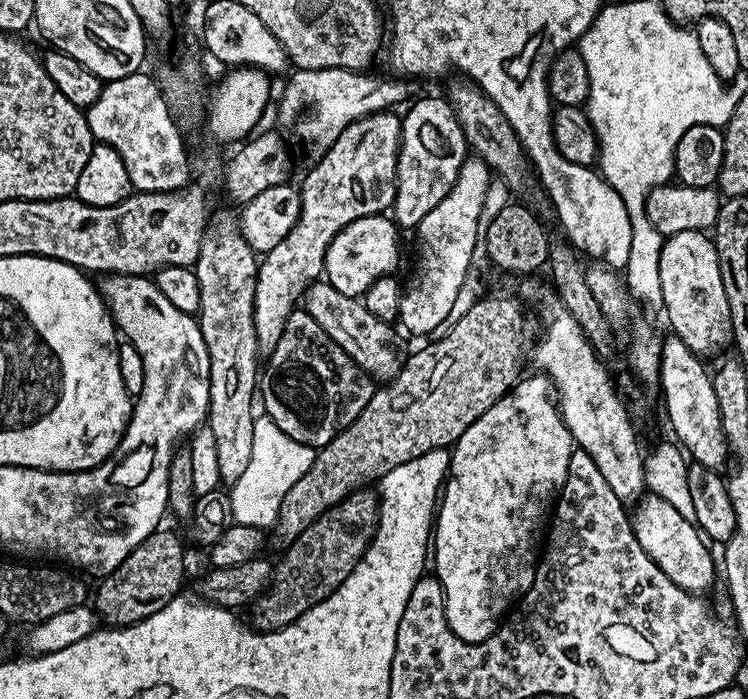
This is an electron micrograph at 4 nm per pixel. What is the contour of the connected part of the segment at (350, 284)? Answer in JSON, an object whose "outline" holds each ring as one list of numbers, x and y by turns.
{"outline":[[387,215,367,216,350,222,330,242,324,259,324,276,327,283,347,296,363,297,367,288,374,286,378,278,389,275,396,264,396,251,400,248,400,236,395,220]]}

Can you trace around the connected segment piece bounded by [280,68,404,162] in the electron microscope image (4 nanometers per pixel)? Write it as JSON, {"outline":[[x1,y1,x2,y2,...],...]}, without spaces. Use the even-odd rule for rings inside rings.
{"outline":[[301,68,299,70,293,71,293,76,289,78,288,85,284,88,284,97,280,100,280,124,284,128,292,128,296,124,296,119,299,116,304,116,308,112,308,117,305,120,300,120,296,124,296,136,301,140,302,143,308,147,308,156,309,161,315,162,320,160,325,154,326,150,329,146,333,144,334,141,338,138,338,134,342,134,342,130,346,130,346,126,350,126,356,120,361,120,363,116,369,116,372,112,383,112,385,110,395,109,397,106,395,104,400,104,404,100,404,88,400,84,383,84,380,80,375,80,374,77,368,76,372,74,365,74,363,71,359,72,351,72,350,70,346,70,345,68,323,68,322,70,306,70,305,68]]}

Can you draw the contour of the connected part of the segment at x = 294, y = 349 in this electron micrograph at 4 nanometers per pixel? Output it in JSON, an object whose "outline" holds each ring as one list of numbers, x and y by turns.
{"outline":[[303,310,292,312,290,318,286,318,286,330,282,330,282,338,278,338,278,346,274,346,274,350,267,357,267,360,263,365,262,375,258,380,258,392,262,397,262,404,264,400,263,411,276,423,278,430,282,430,282,434,290,434,290,438,294,438,294,442,302,442,306,446,317,450,326,447,338,433,346,430,346,426,350,426,350,422,354,422,354,418,358,418,358,414,362,414,362,410,366,410,366,402,370,402,374,391,374,381,372,377,365,374,364,371,333,342,330,334,326,334,326,330,322,330,322,326,318,326,318,322,314,322,314,318,310,318,310,314]]}

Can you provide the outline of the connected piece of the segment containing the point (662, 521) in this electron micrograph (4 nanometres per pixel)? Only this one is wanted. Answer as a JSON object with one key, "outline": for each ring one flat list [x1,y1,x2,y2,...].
{"outline":[[654,493,641,499,637,507,631,522,642,550,646,550,648,557,659,566,662,574,666,574,666,578,670,578,670,582,682,586,682,590,687,592,704,594,718,580,718,564,712,561,712,552,707,548,709,545,700,529,693,521,682,518,674,506]]}

